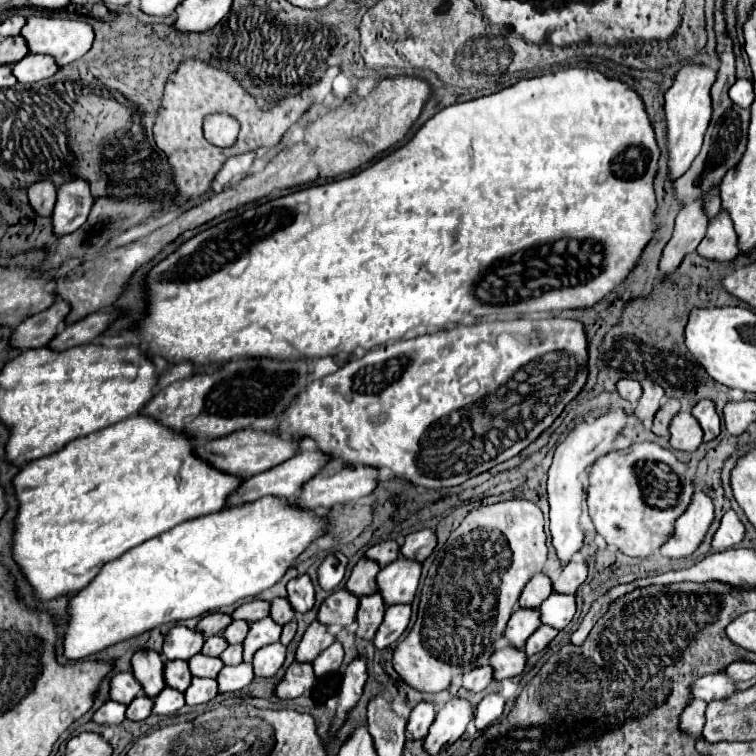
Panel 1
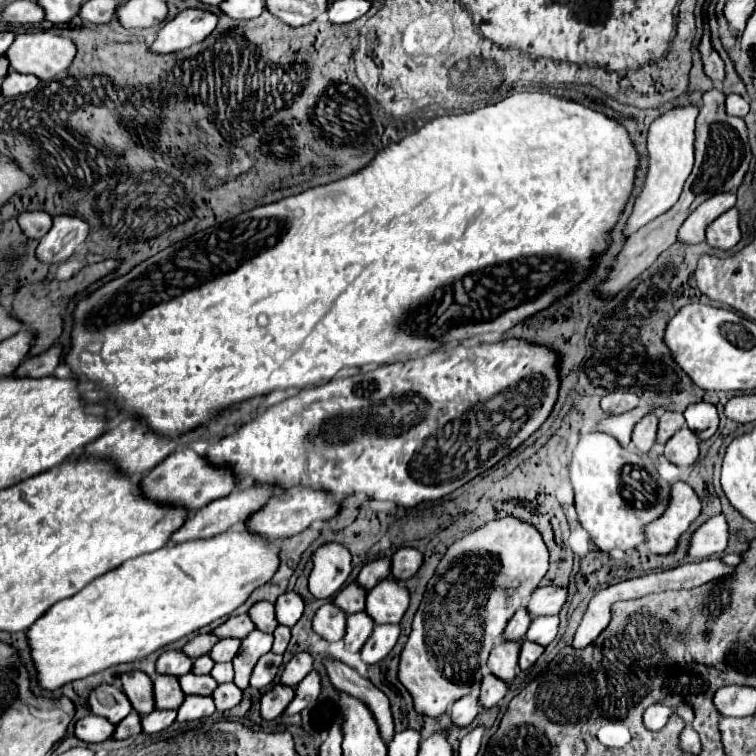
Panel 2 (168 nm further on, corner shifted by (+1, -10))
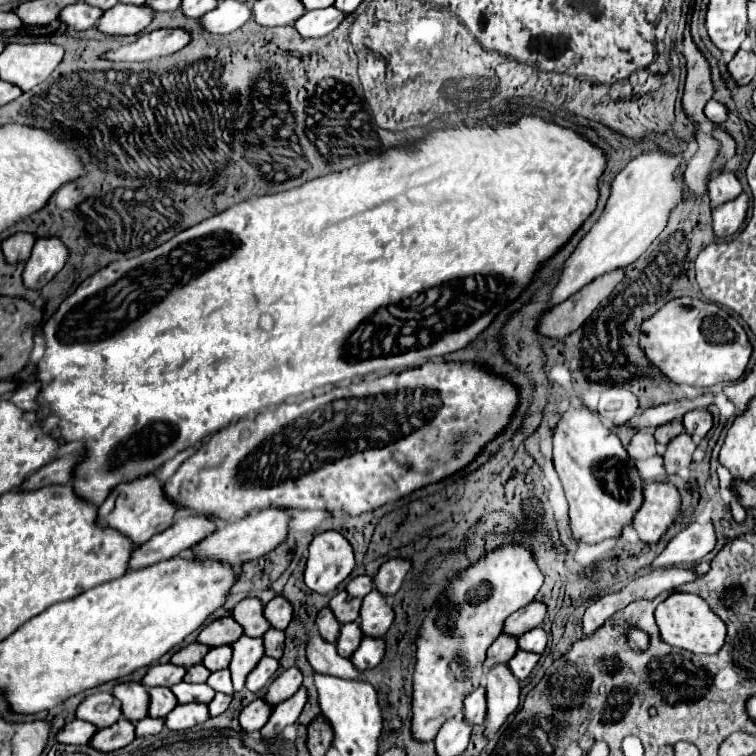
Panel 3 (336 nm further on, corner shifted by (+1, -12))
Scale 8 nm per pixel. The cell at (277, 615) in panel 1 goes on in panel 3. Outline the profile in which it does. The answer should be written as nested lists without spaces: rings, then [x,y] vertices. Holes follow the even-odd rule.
[[[257,598],[241,600],[233,610],[233,618],[243,626],[247,636],[263,636],[271,628],[263,616],[263,602]]]

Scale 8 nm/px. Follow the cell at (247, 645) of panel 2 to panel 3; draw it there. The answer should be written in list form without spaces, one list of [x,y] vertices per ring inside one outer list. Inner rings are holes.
[[[241,636],[237,642],[231,644],[233,648],[233,660],[229,664],[231,678],[233,678],[233,688],[235,692],[245,690],[245,676],[257,666],[261,656],[265,654],[263,640],[261,638],[251,638],[251,636]]]

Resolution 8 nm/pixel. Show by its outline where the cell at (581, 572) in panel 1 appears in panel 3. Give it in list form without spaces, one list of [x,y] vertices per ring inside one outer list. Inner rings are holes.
[[[533,600],[531,604],[527,604],[527,608],[519,608],[513,616],[509,616],[503,630],[507,634],[521,636],[529,628],[541,626],[543,620],[545,620],[545,616],[547,616],[547,604],[543,604],[539,600]]]

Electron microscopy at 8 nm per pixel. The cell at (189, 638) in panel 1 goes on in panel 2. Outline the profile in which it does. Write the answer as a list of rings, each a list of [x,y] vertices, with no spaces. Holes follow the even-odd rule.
[[[169,650],[159,656],[155,668],[157,668],[157,674],[169,674],[169,676],[179,678],[179,676],[191,672],[193,660],[189,656],[185,656],[181,650]]]

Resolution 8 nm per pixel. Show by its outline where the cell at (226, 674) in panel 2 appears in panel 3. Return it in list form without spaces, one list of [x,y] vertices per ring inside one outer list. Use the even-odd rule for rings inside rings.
[[[217,670],[209,676],[207,684],[215,690],[215,692],[225,692],[225,694],[233,694],[233,684],[231,684],[231,674],[229,670]]]

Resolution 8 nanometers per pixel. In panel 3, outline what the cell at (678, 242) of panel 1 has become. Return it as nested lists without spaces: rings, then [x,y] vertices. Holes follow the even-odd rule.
[[[731,170],[719,172],[709,180],[709,198],[711,198],[711,208],[717,208],[729,200],[735,200],[743,192],[739,180]]]

